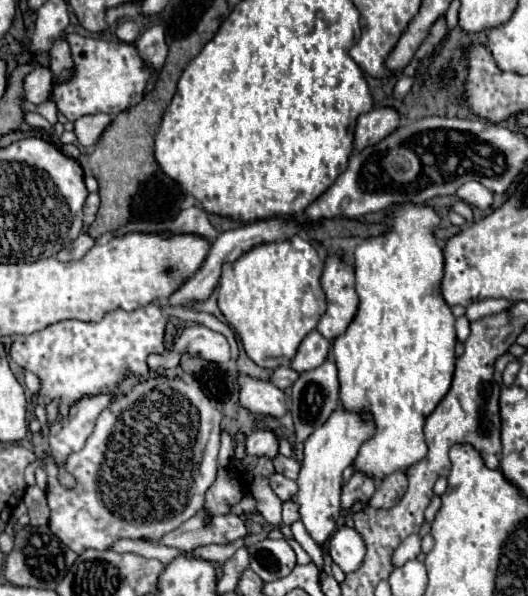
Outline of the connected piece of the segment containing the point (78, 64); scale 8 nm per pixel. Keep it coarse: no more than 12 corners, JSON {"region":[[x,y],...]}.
{"region":[[67,34],[73,74],[51,100],[75,122],[143,100],[149,66],[127,42]]}

